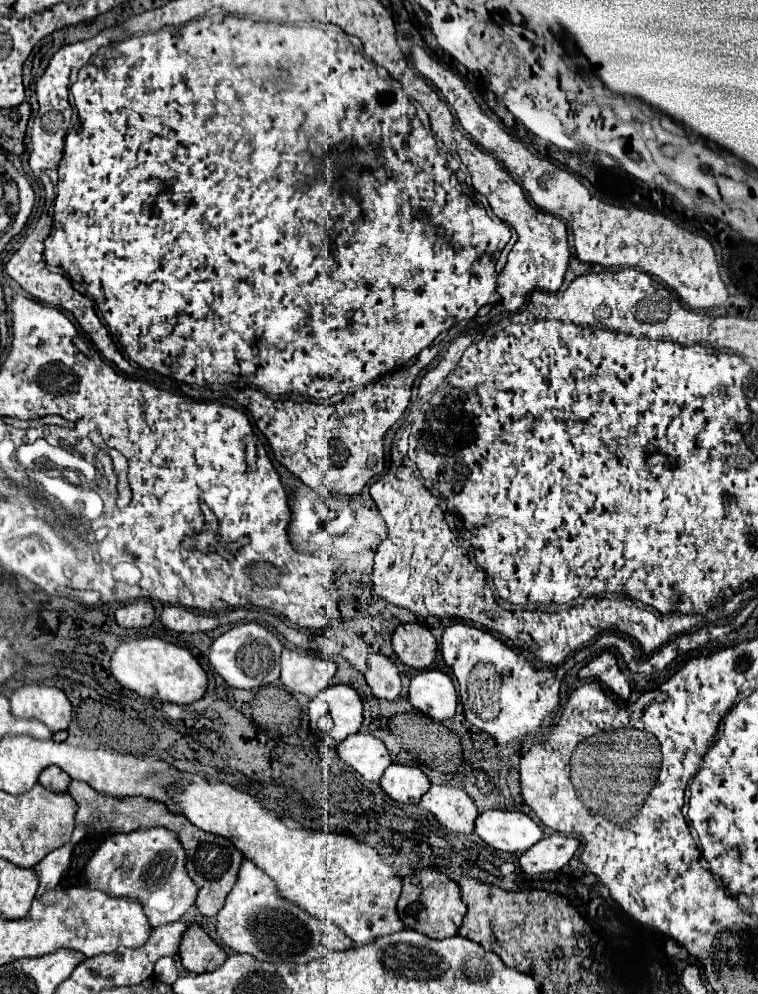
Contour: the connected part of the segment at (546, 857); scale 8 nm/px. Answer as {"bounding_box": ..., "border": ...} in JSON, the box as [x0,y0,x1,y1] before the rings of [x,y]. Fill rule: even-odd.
{"bounding_box":[520,833,580,875],"border":[[[552,833],[538,841],[534,847],[530,847],[528,851],[524,851],[520,857],[520,865],[528,875],[560,871],[574,857],[578,847],[580,841],[576,837]]]}

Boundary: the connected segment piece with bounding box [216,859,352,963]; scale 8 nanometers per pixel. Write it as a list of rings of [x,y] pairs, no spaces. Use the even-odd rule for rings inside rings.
[[[250,859],[242,861],[238,881],[228,893],[226,905],[216,919],[218,937],[228,947],[232,947],[236,953],[248,953],[260,961],[310,963],[312,959],[322,957],[326,951],[344,951],[352,945],[352,941],[344,937],[336,925],[322,921],[280,897],[274,881]],[[332,929],[338,933],[332,933]]]

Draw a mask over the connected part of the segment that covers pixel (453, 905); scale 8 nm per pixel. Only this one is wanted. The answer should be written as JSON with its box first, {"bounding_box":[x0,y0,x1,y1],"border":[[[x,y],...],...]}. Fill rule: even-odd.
{"bounding_box":[398,869,466,939],"border":[[[422,869],[414,871],[404,879],[402,895],[398,899],[398,913],[402,921],[418,933],[424,933],[434,939],[442,939],[444,935],[456,935],[462,917],[466,915],[466,905],[460,899],[460,887],[452,879],[448,879],[440,871]]]}

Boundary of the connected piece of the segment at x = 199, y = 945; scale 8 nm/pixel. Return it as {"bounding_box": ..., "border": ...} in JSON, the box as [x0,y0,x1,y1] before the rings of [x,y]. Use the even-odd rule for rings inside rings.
{"bounding_box":[180,923,226,973],"border":[[[190,923],[182,935],[180,959],[188,971],[206,973],[218,969],[220,963],[226,961],[226,953],[198,923]]]}

